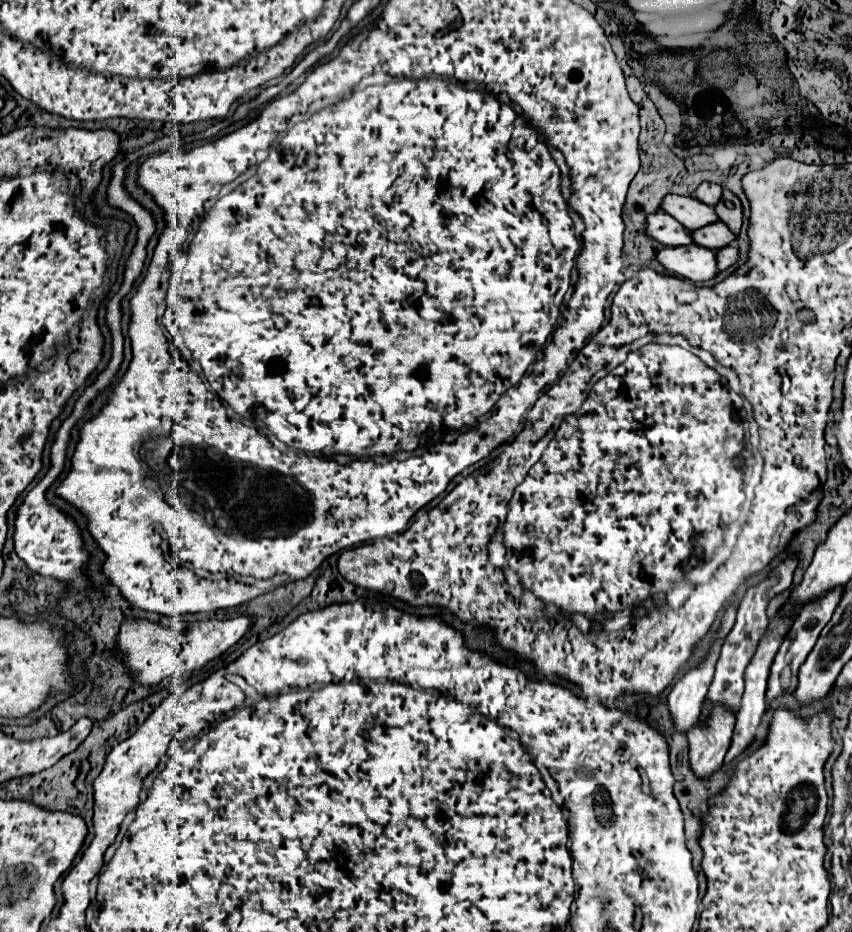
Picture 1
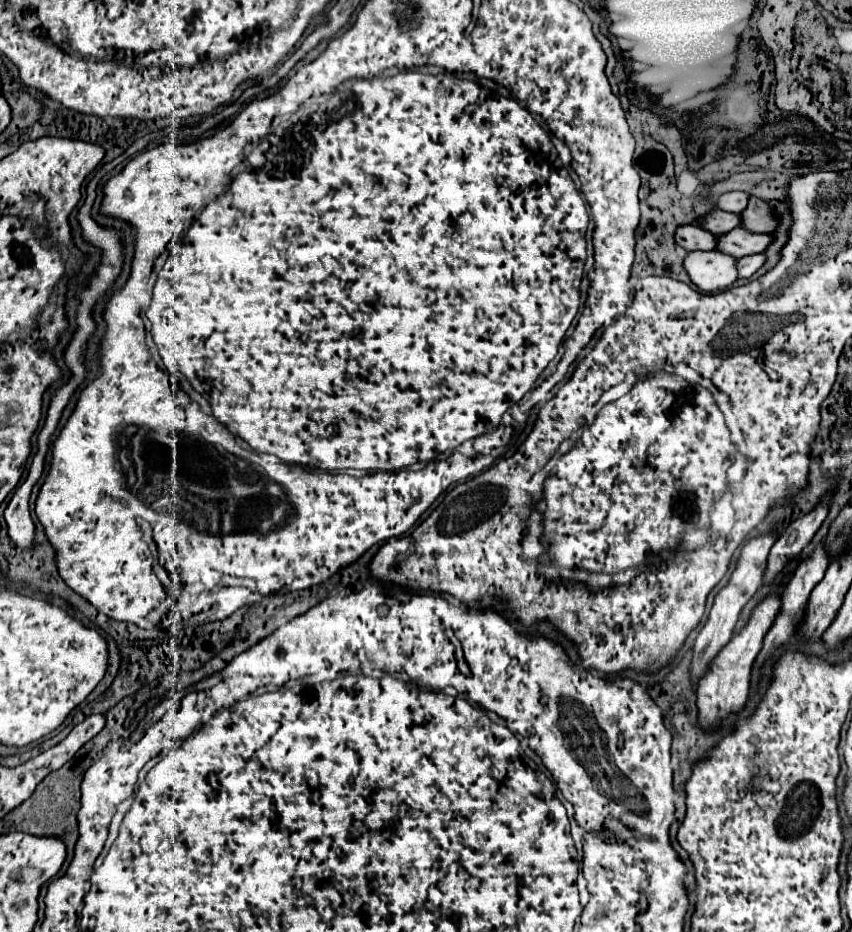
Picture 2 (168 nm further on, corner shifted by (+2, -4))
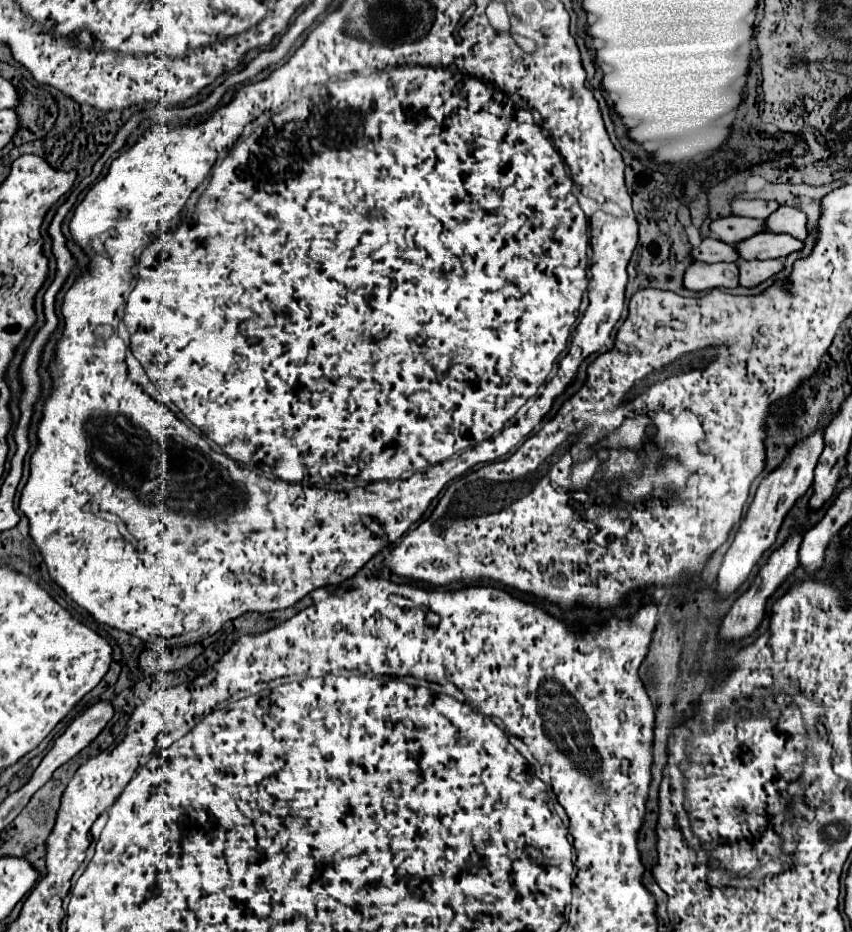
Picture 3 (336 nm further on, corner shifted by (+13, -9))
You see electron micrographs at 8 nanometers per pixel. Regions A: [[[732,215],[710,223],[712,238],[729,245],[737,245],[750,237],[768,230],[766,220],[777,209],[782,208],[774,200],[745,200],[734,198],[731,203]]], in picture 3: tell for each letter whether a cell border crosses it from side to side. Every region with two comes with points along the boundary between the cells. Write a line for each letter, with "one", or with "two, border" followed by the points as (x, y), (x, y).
A: two, border (732, 215), (749, 216), (765, 221)

